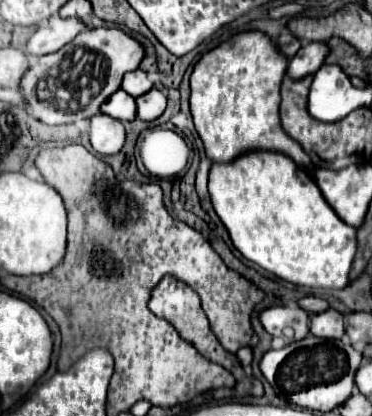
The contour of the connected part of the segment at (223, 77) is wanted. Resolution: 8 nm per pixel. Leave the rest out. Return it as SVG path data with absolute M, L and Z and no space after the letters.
M259 30L233 34L225 42L221 42L219 46L201 56L191 74L191 114L195 130L203 140L211 162L231 162L233 158L249 150L277 150L291 156L303 168L311 164L303 148L293 138L289 138L279 126L279 102L281 102L279 88L287 72L287 64L289 60L283 58L279 50L275 50L275 42Z

